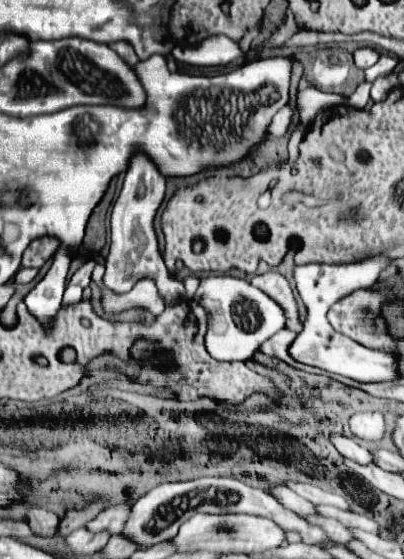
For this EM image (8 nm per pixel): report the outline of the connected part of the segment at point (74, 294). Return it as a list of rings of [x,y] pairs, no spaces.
[[[67,287],[64,292],[62,303],[64,305],[74,305],[82,299],[83,289],[81,287]]]

